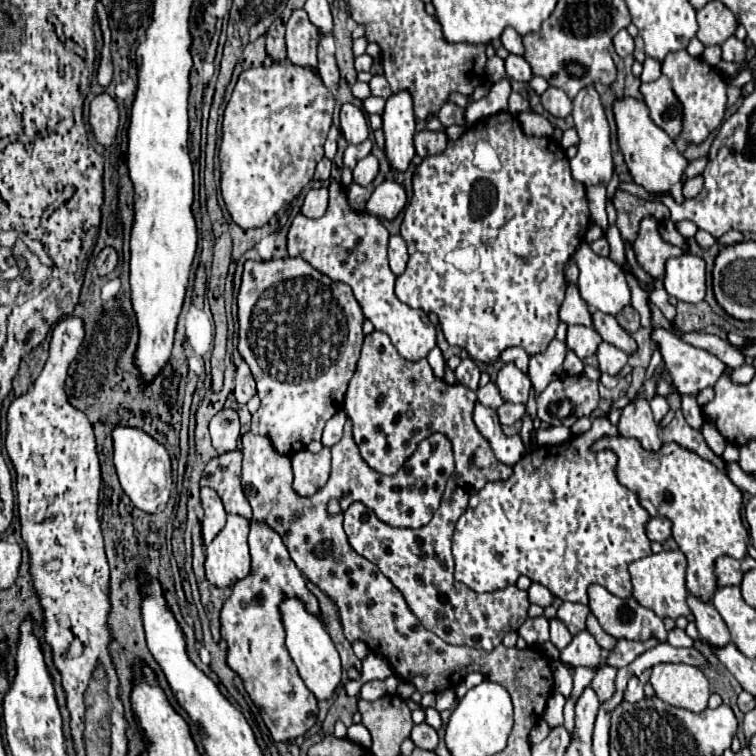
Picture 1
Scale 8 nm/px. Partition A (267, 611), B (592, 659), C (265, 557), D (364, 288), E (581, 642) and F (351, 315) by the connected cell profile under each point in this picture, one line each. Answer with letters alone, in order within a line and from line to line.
A C
B E
D
F

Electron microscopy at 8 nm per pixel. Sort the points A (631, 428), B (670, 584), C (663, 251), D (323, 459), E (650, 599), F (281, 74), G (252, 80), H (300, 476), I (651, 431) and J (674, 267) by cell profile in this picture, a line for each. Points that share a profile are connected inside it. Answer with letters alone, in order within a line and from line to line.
A I
B E
C
D H
F G
J

